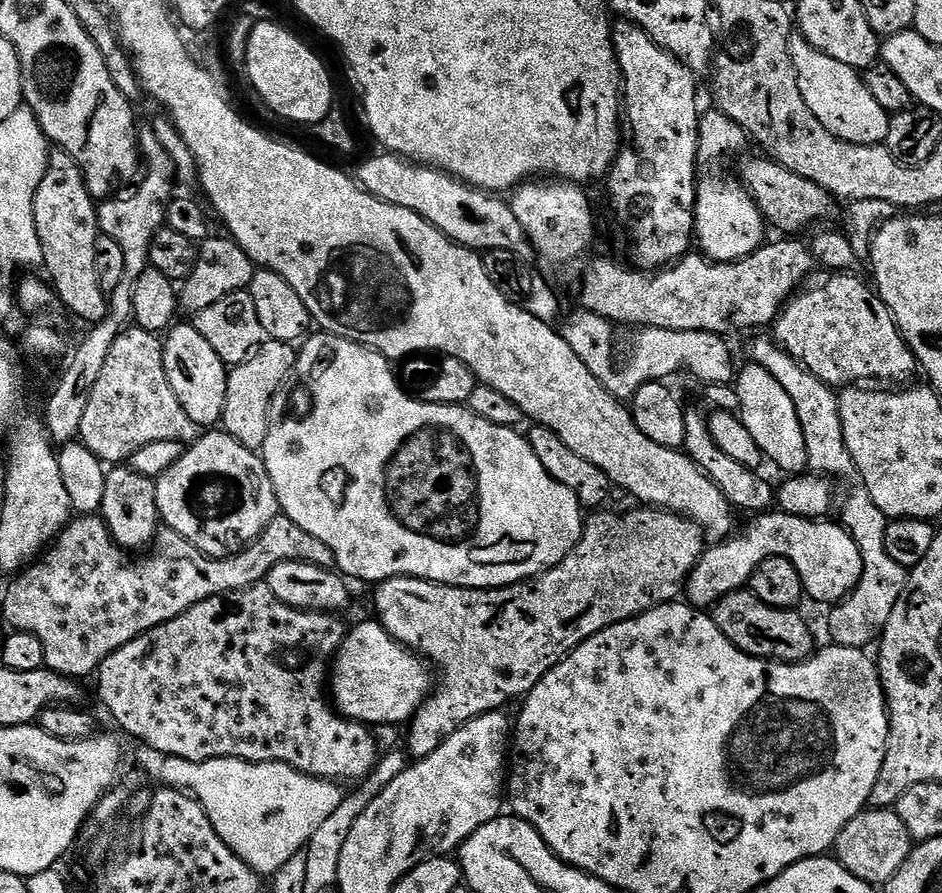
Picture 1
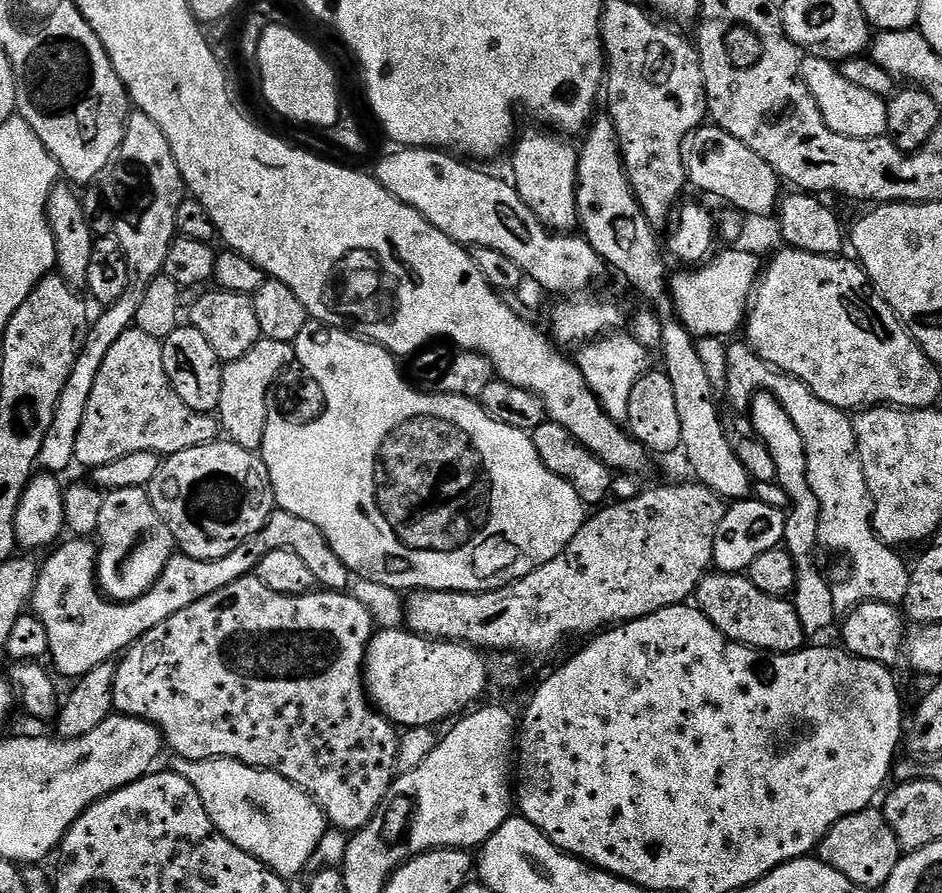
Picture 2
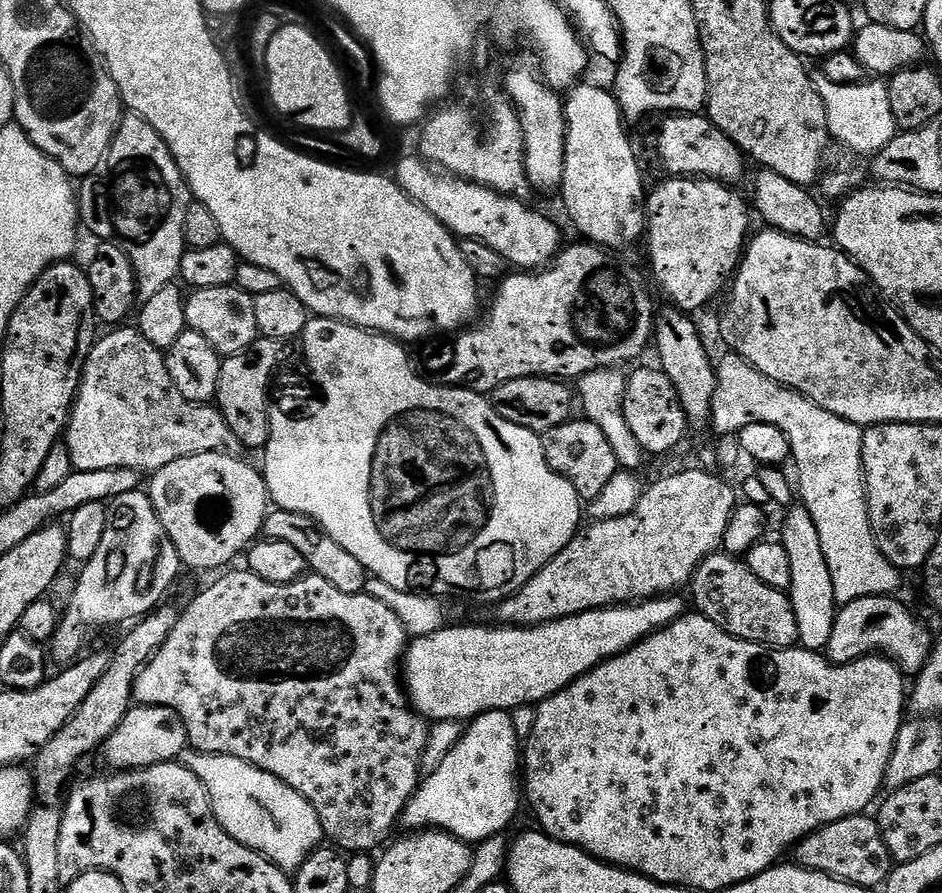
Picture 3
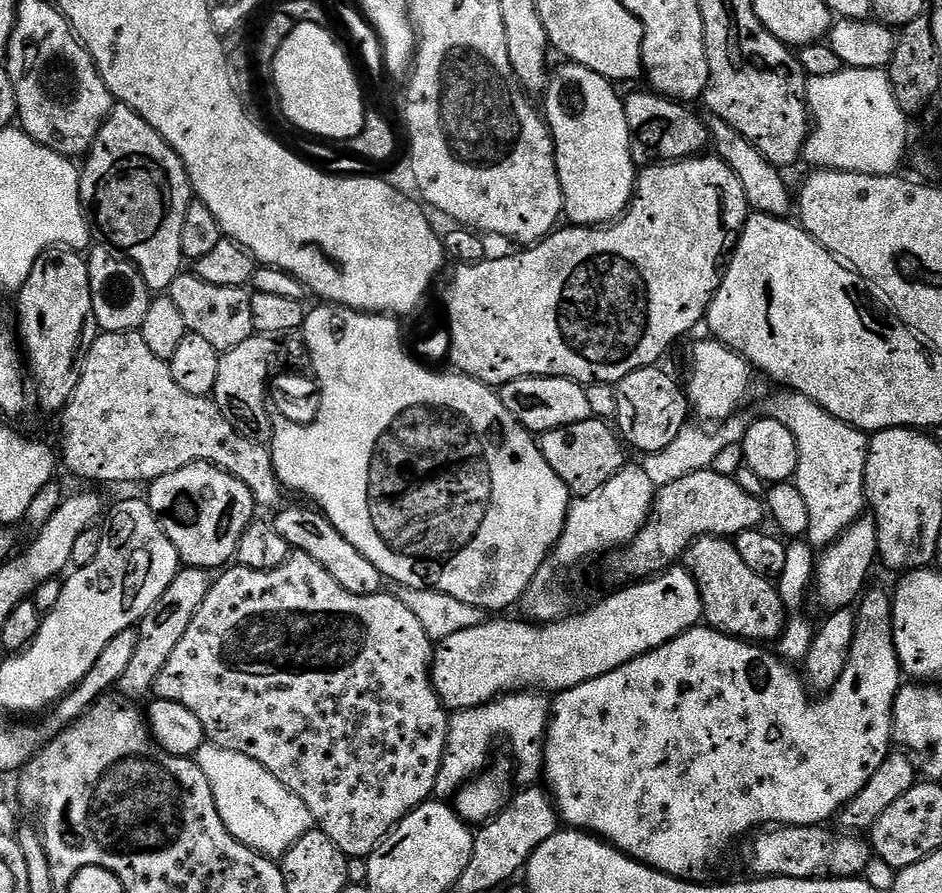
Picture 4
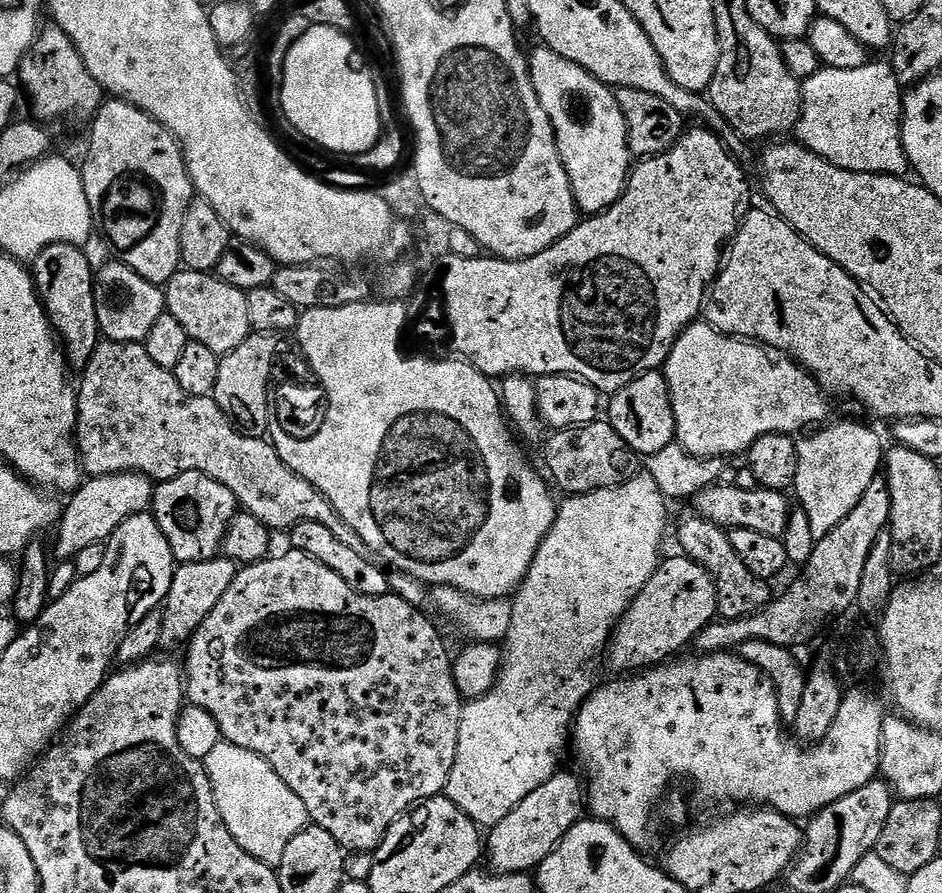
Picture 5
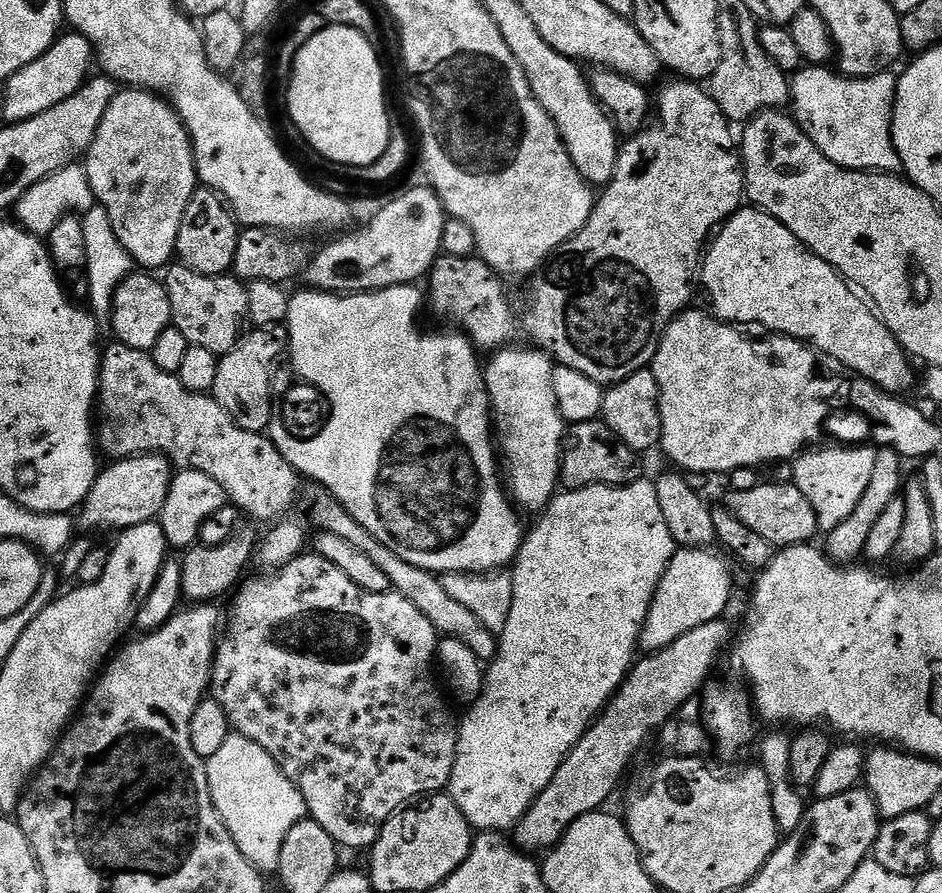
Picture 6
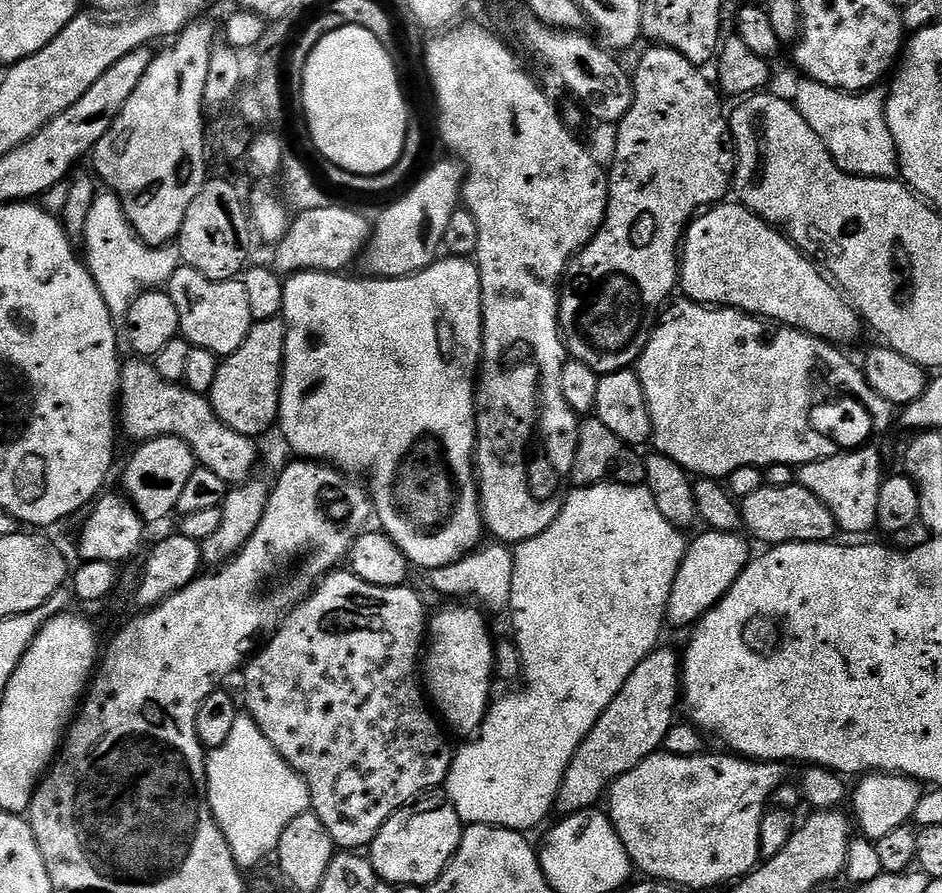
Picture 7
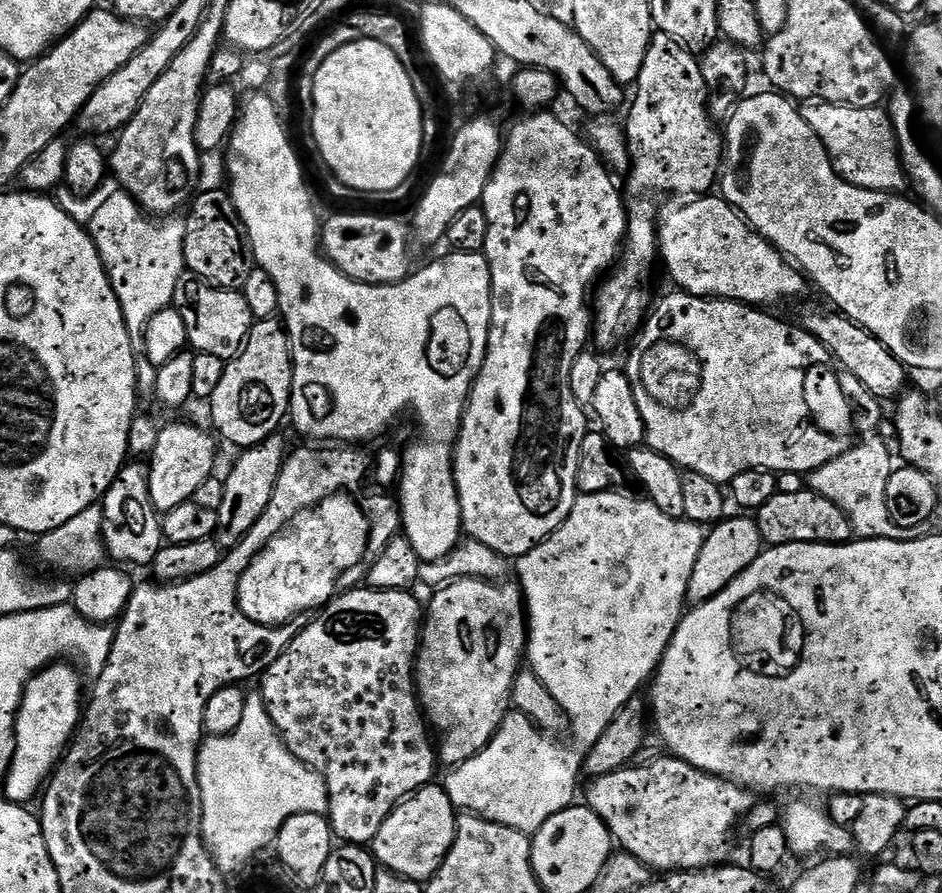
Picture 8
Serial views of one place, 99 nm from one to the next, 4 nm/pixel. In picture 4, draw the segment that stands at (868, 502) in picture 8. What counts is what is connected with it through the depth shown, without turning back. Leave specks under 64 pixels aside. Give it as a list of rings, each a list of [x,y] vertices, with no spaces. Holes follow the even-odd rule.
[[[801,392],[783,393],[772,404],[771,419],[781,424],[796,443],[796,477],[794,483],[806,502],[808,515],[807,543],[813,549],[831,546],[866,512],[864,475],[868,458],[869,437],[858,428],[834,418]]]

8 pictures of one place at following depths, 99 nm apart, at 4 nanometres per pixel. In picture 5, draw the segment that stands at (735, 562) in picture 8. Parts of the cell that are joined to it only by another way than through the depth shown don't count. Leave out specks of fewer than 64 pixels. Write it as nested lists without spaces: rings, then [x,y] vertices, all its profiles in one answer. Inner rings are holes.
[[[675,555],[661,563],[617,622],[606,645],[608,664],[616,671],[613,673],[635,674],[673,659],[695,641],[707,624],[717,619],[716,587],[710,574],[689,556]]]

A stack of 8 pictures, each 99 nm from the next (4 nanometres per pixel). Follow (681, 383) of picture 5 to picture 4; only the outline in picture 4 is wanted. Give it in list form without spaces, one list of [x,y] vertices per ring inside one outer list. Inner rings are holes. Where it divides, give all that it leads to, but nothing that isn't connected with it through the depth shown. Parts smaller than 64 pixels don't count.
[[[707,338],[708,340],[700,340],[692,348],[692,361],[688,364],[688,384],[686,380],[686,395],[691,408],[700,420],[716,420],[715,422],[723,422],[731,420],[737,415],[736,412],[744,404],[744,399],[748,396],[748,391],[752,388],[752,376],[754,377],[754,369],[747,360],[743,360],[734,350],[730,350],[724,344],[715,338]]]

